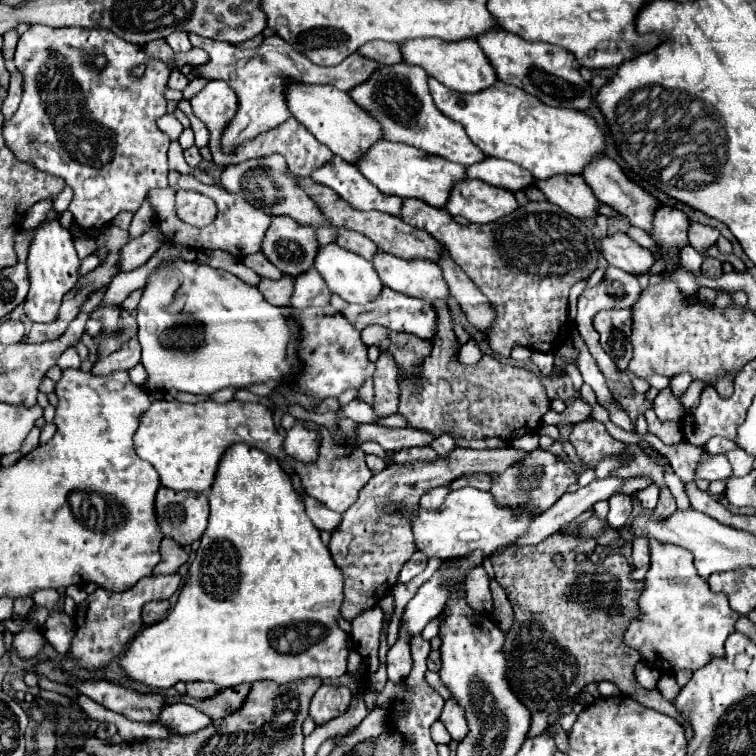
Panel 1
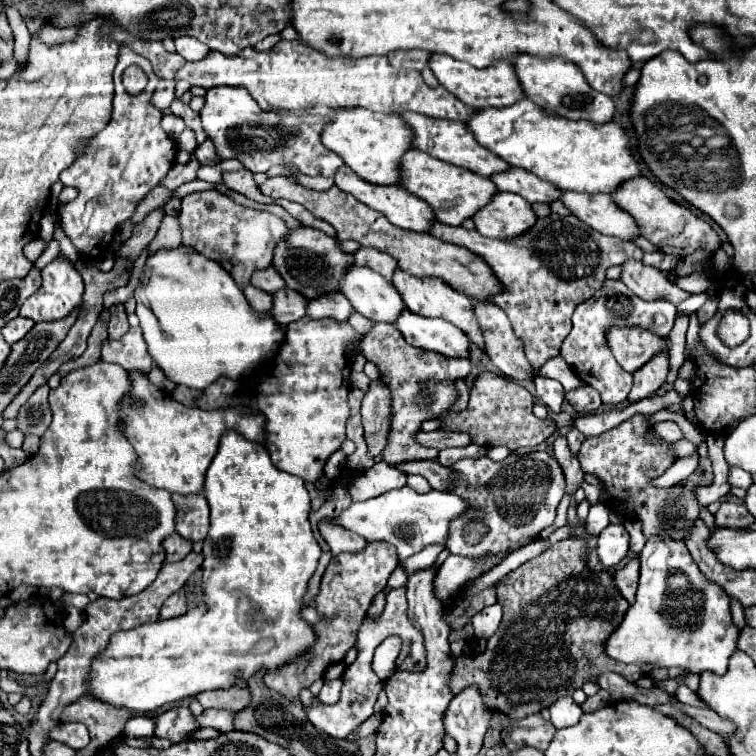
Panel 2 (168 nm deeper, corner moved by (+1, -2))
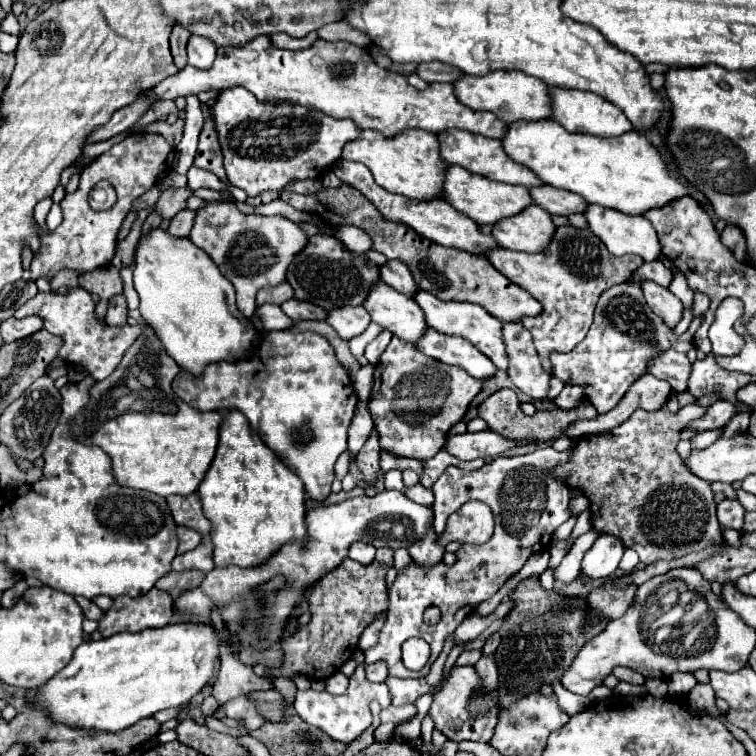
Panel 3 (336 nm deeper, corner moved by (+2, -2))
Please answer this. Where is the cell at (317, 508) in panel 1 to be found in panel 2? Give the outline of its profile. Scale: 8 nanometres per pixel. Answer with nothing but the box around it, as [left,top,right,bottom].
[319,520,367,556]

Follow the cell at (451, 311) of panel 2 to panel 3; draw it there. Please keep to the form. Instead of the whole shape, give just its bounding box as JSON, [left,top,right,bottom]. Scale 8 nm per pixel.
[412,290,506,370]

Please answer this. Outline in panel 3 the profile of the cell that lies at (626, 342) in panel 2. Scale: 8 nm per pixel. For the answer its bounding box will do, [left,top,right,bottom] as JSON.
[646,350,690,392]

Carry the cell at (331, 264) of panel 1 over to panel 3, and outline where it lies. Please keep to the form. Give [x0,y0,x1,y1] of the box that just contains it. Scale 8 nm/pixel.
[362,280,426,342]

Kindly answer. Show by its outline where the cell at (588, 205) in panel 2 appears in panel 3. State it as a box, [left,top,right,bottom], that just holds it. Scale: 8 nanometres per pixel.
[584,204,660,262]

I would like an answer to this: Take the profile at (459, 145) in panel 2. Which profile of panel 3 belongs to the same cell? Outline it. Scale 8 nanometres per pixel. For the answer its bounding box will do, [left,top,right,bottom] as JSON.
[436,130,542,188]

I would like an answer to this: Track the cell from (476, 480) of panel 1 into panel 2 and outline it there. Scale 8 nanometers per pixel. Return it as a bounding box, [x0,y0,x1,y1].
[395,460,451,490]

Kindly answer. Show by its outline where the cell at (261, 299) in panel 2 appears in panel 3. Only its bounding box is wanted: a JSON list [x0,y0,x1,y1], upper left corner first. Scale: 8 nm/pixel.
[256,304,294,332]

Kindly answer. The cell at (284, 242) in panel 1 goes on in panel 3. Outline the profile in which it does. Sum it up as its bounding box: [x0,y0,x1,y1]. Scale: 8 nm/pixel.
[286,234,378,310]

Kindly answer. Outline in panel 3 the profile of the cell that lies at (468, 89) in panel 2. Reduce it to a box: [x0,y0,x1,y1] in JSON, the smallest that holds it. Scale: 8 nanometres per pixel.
[454,70,550,124]

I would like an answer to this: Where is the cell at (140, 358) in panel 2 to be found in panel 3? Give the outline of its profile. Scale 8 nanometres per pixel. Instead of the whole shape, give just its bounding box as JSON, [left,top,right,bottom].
[14,288,142,380]

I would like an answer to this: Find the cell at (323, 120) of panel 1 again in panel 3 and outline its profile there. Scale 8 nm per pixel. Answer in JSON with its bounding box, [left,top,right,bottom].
[342,128,446,200]

